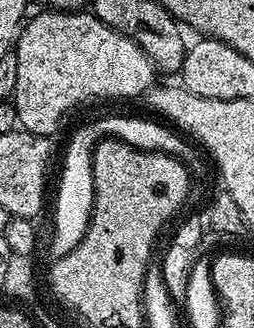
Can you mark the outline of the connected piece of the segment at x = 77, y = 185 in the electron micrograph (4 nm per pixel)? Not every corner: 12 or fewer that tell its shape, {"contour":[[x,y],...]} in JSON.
{"contour":[[138,115],[80,124],[62,155],[51,260],[80,245],[94,212],[101,139],[190,161],[173,126]]}

